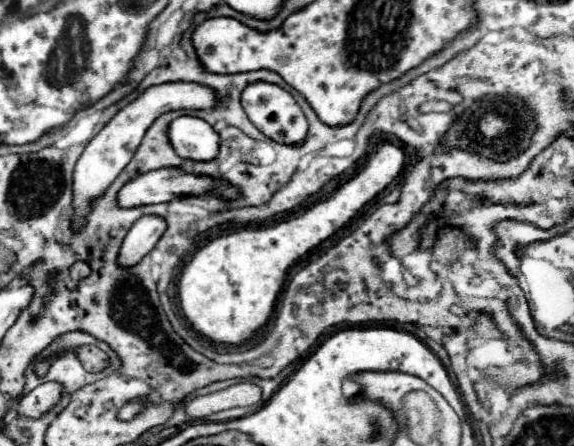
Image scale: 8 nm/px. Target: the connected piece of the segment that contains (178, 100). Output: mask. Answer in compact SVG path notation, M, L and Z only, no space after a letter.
M163 83L149 87L141 97L137 97L133 103L129 103L125 109L121 109L101 131L97 137L89 141L83 155L79 157L75 171L73 171L73 217L71 217L71 229L81 231L87 225L87 217L91 215L91 203L95 199L103 197L103 191L115 181L115 177L123 171L123 167L131 161L131 155L135 155L145 131L149 125L163 113L175 111L175 109L199 109L199 111L211 111L219 107L219 95L211 91L211 87L203 87L199 83Z

